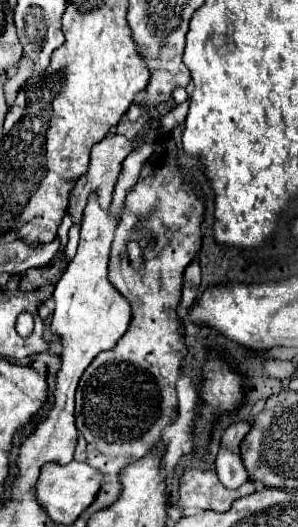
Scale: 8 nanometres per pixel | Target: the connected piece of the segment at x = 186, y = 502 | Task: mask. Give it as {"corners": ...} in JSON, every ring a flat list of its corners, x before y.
{"corners":[[186,467,180,479,180,509,192,511,228,511,232,501,244,497,246,493,254,493,254,481,246,481,240,489,226,489,218,477,214,467,200,469,200,467]]}

